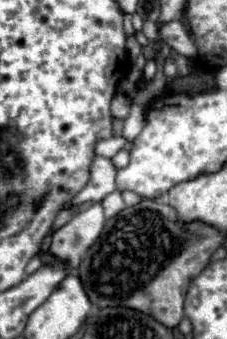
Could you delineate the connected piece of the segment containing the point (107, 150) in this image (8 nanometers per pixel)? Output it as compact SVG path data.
M113 136L113 138L99 140L99 142L95 144L95 154L97 154L97 156L107 156L107 158L111 158L111 156L115 156L117 150L121 150L121 148L131 148L131 142L125 140L125 138L121 138L121 136Z

